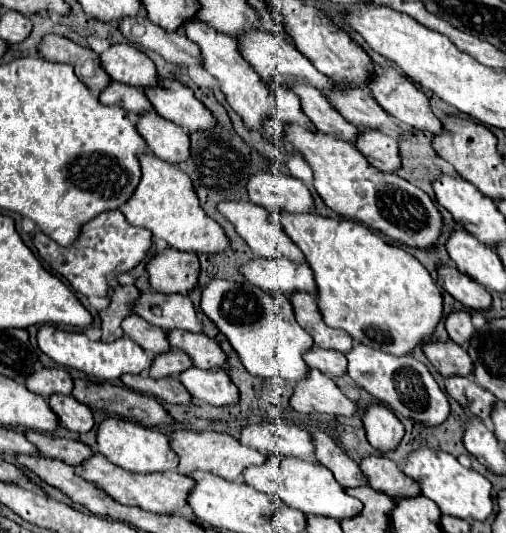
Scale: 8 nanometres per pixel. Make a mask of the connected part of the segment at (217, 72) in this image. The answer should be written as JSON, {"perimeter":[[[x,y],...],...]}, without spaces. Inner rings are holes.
{"perimeter":[[[188,19],[182,25],[182,29],[184,29],[186,37],[200,47],[202,67],[220,83],[220,89],[226,95],[230,107],[244,119],[244,123],[250,129],[256,129],[262,133],[262,119],[266,119],[266,115],[280,115],[284,119],[290,119],[290,123],[310,123],[306,119],[306,115],[302,115],[298,97],[292,91],[270,89],[262,83],[260,75],[250,67],[250,63],[246,63],[242,59],[234,37],[228,37],[228,35],[212,29],[210,25],[196,21],[196,19]]]}

